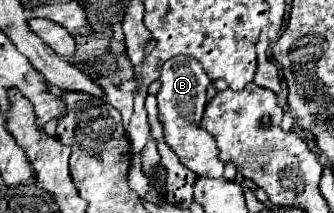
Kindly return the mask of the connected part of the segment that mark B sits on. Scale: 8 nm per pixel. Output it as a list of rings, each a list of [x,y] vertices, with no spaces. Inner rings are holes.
[[[178,55],[174,59],[168,59],[162,65],[162,89],[156,95],[158,99],[158,111],[164,121],[164,135],[166,143],[172,147],[172,151],[178,155],[180,163],[190,169],[192,173],[200,177],[222,177],[224,175],[224,163],[218,159],[218,147],[214,137],[200,127],[204,107],[206,107],[206,87],[210,85],[210,77],[202,69],[202,65],[196,59],[190,59],[186,55]]]

